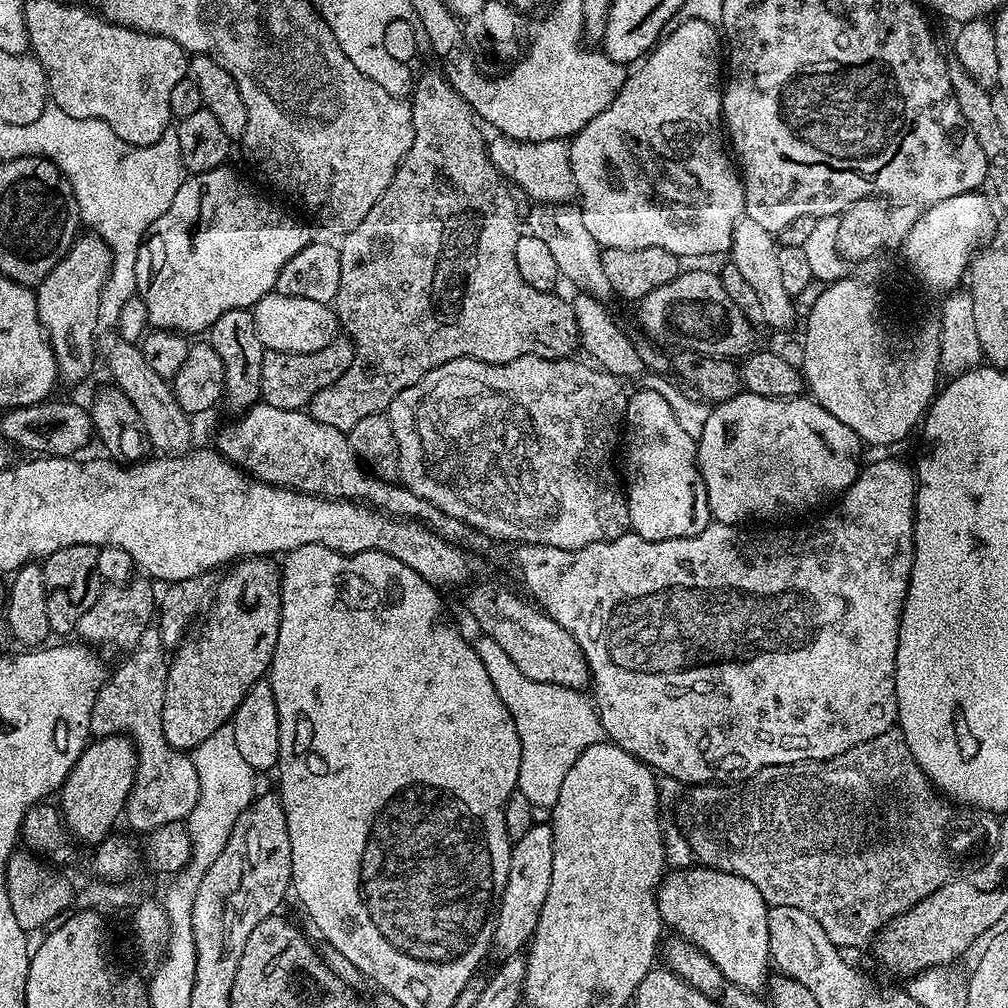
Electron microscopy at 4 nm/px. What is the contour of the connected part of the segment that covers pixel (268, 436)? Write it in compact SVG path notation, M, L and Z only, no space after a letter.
M257 402L221 430L218 451L230 463L267 484L293 488L295 492L308 492L312 496L367 502L390 516L419 520L453 542L464 542L470 535L467 524L418 498L403 483L388 484L372 475L354 454L345 433L326 426L326 422L318 422L307 411L278 410L278 406Z

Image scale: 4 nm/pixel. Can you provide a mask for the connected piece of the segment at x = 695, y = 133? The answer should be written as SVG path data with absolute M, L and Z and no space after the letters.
M685 20L677 23L657 43L656 47L643 57L642 63L636 70L633 76L631 73L625 79L622 90L616 92L614 102L606 106L602 114L590 118L590 122L586 122L584 129L571 137L568 144L570 166L576 183L581 218L601 249L642 250L650 246L658 246L662 250L670 250L670 254L681 258L712 256L715 252L727 253L732 247L734 226L744 216L744 181L739 171L734 170L733 157L726 151L726 140L722 135L724 118L722 110L722 98L724 97L722 91L722 36L717 25L707 24L701 20Z

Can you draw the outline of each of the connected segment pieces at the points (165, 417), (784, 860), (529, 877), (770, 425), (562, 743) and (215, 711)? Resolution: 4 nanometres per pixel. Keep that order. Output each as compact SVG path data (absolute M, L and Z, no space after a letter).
M108 334L100 352L106 360L106 366L113 378L115 387L123 390L130 398L134 408L142 417L145 439L156 448L156 452L163 455L183 455L191 449L192 426L187 412L178 405L177 396L172 390L171 383L156 374L147 365L140 348L135 343L128 343L117 334Z
M893 726L878 734L878 738L870 738L870 742L862 742L833 760L810 760L802 764L775 764L769 768L761 768L759 772L749 775L741 784L698 784L687 789L688 797L684 800L684 836L692 855L705 868L717 868L730 874L738 874L746 878L746 882L754 882L762 894L762 898L770 906L794 906L798 910L806 910L826 930L826 938L834 942L841 950L860 948L871 945L875 935L888 923L910 910L918 902L934 894L941 886L957 875L956 863L964 860L984 839L995 838L1000 834L1000 821L991 812L980 808L957 806L947 798L941 798L928 775L918 766L914 754L910 754L910 746L906 746L906 738L899 726Z
M534 822L512 846L510 874L506 874L506 886L500 908L496 911L496 929L492 935L495 951L497 949L504 956L514 956L531 941L546 902L546 893L550 891L550 870L554 870L552 826L548 822Z
M744 390L741 391L740 395L715 405L709 411L706 418L706 430L702 430L702 434L698 437L696 462L699 464L700 473L706 482L712 520L718 524L740 526L745 523L743 520L776 520L779 516L796 516L799 512L808 512L811 508L816 508L819 504L826 503L831 496L833 498L839 497L860 475L862 467L860 448L862 449L862 441L858 438L858 434L854 434L854 430L850 430L850 426L845 426L843 422L838 422L838 418L834 418L834 414L830 414L830 410L826 410L821 404L817 404L815 400L811 398L781 398L775 400L774 398L766 398Z
M481 635L480 641L475 641L474 647L478 658L482 658L482 666L486 666L486 674L490 674L490 682L494 682L494 690L498 690L498 698L510 710L510 718L514 718L514 726L518 730L520 739L520 769L518 770L518 782L516 791L526 794L530 798L533 809L551 810L558 802L558 794L562 791L562 781L574 762L578 762L578 754L590 746L601 743L605 739L604 727L597 714L593 701L587 695L581 694L575 688L547 684L546 682L534 682L510 662L510 657L502 651L502 646L494 642L489 636Z
M250 556L241 558L227 569L225 574L214 588L214 599L212 604L212 617L201 626L200 632L193 631L191 634L185 635L180 641L178 647L171 653L168 661L168 677L166 678L166 686L164 687L164 701L162 702L162 734L166 734L166 740L170 742L172 748L177 748L179 752L191 753L202 742L206 742L206 738L210 738L210 734L214 734L214 730L225 727L226 722L231 721L239 704L247 696L247 692L255 686L256 683L263 681L269 675L272 659L274 658L274 650L278 646L278 626L280 625L280 573L281 565L276 564L275 559L268 556Z

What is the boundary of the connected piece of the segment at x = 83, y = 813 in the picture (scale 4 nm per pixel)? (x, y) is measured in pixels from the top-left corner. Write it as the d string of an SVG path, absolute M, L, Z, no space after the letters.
M102 736L93 739L85 748L84 752L74 762L70 774L64 780L58 793L58 807L61 816L64 817L64 827L68 829L73 837L76 836L87 846L101 844L103 840L113 831L116 819L121 819L124 803L132 789L132 783L136 777L136 748L132 741L126 736Z

